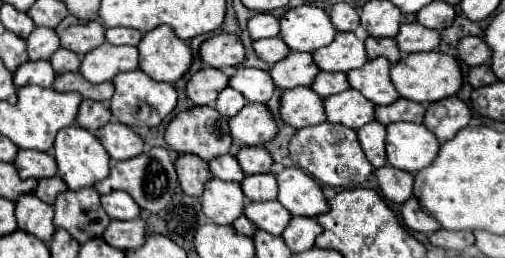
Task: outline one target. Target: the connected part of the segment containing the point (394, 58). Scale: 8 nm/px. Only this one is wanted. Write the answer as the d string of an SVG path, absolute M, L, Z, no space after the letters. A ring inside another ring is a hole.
M368 37L366 39L366 53L368 53L368 59L386 57L392 65L398 63L400 57L402 57L394 39L378 39L378 37Z

